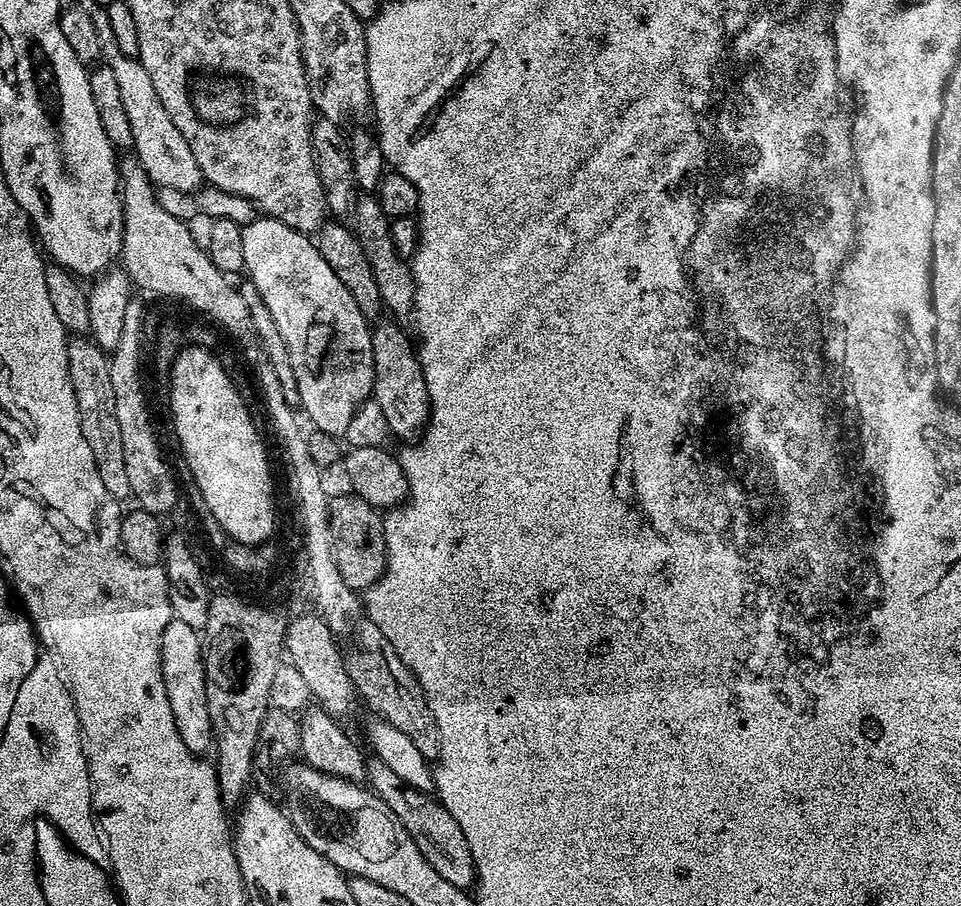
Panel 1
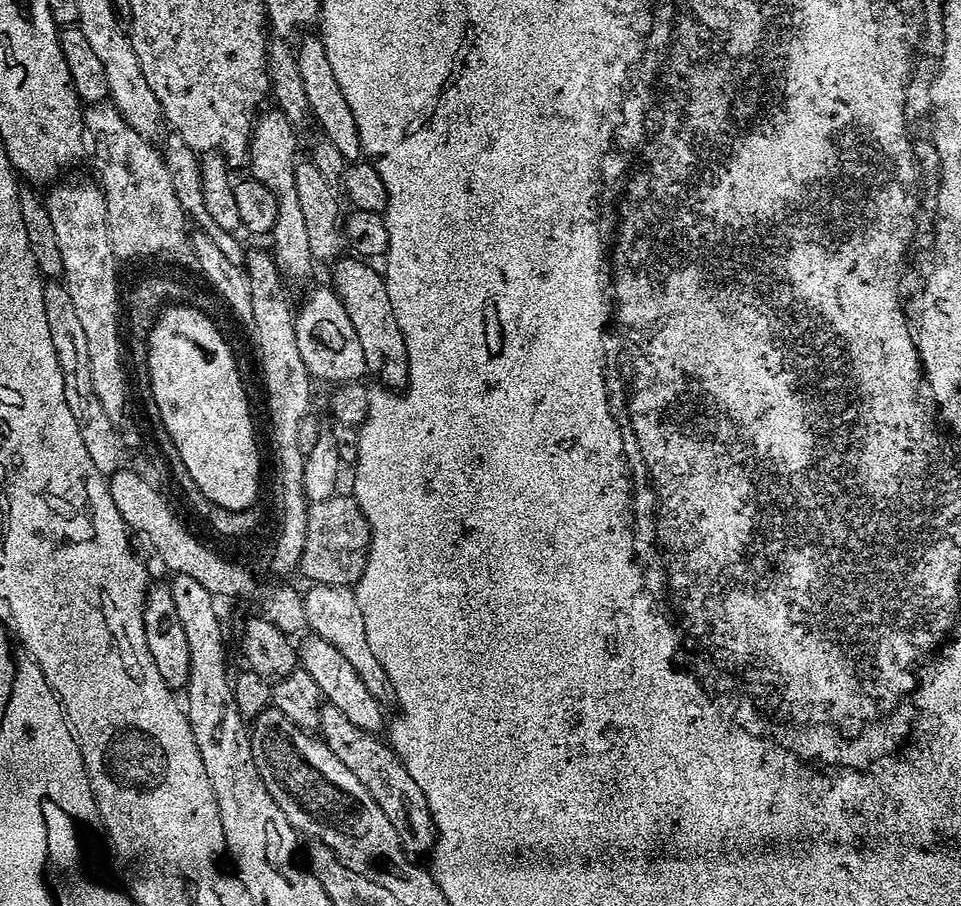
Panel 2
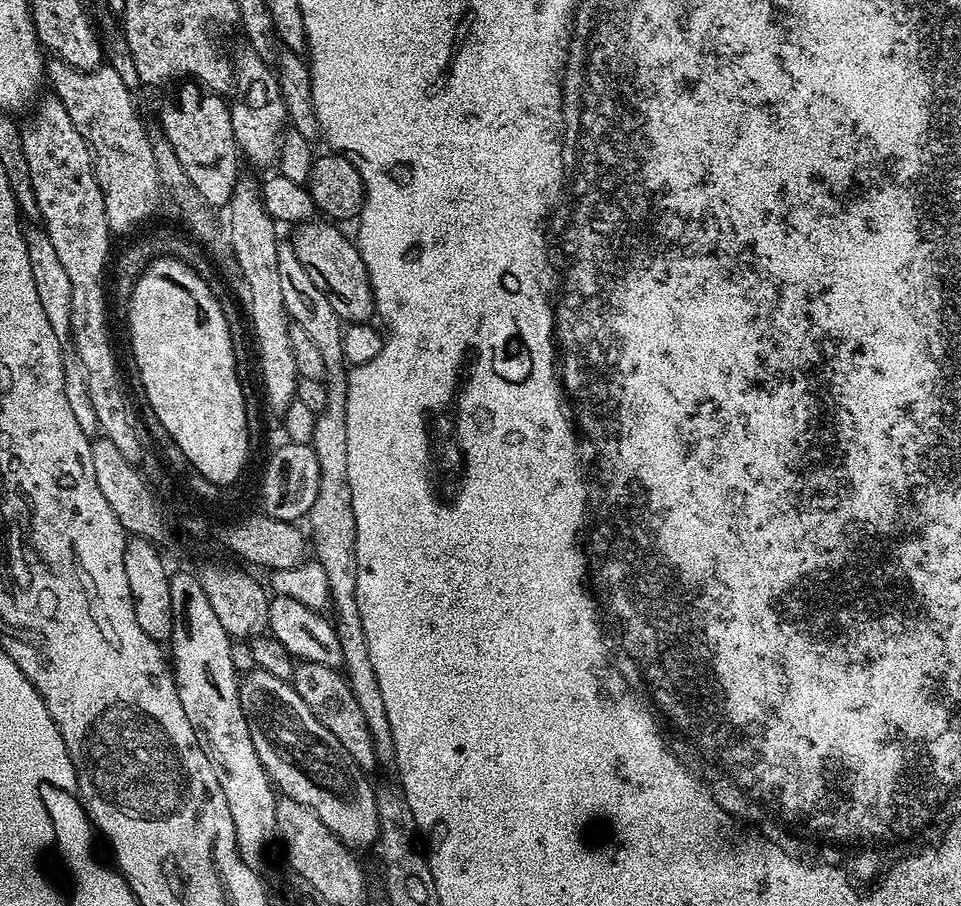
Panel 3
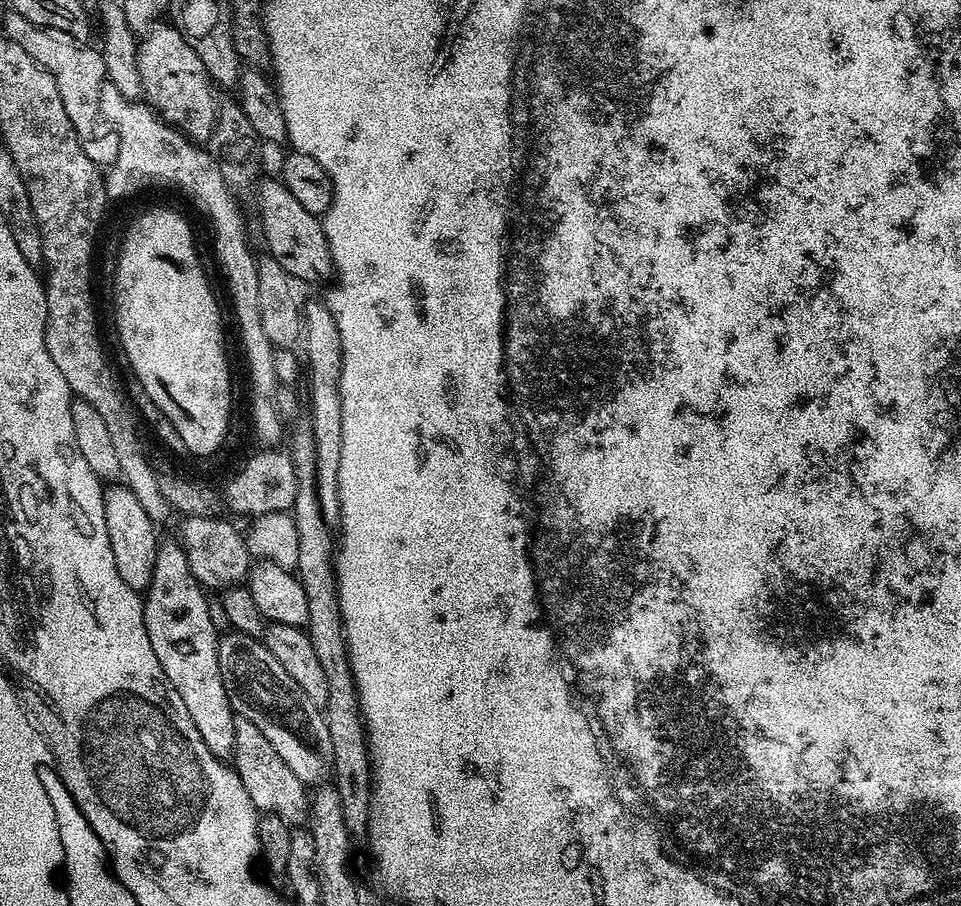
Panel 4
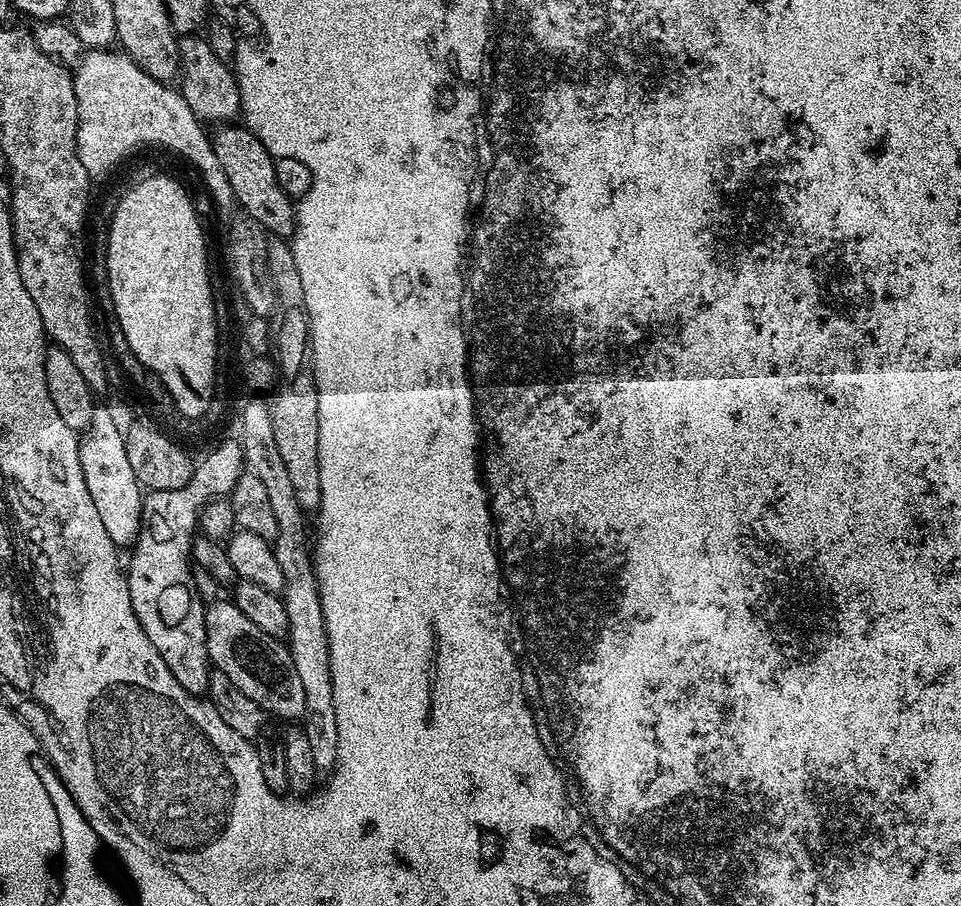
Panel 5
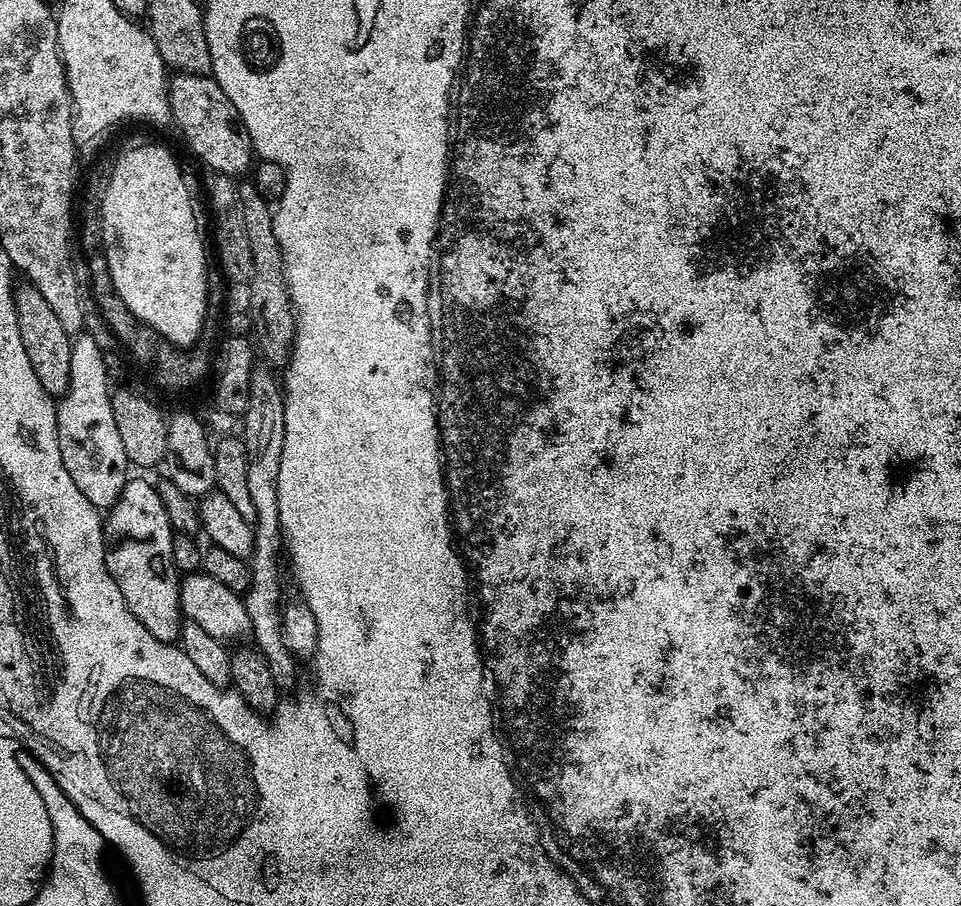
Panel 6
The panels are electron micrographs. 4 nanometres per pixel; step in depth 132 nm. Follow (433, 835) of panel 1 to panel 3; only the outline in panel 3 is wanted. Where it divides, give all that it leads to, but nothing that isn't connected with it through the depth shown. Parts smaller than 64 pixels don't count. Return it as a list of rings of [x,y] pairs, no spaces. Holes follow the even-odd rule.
[[[300,662],[293,667],[290,683],[298,698],[310,706],[310,714],[314,714],[314,718],[318,718],[318,722],[322,722],[322,726],[326,726],[326,730],[330,730],[330,734],[342,742],[348,759],[354,761],[361,773],[371,773],[371,768],[377,767],[374,742],[366,726],[366,716],[362,714],[343,673],[316,662]]]

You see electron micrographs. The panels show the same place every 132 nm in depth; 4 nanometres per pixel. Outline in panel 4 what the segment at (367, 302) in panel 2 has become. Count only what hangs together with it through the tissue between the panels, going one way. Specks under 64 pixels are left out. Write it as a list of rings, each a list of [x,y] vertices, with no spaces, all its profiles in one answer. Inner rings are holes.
[[[276,178],[261,179],[254,188],[254,201],[260,211],[260,228],[264,231],[264,240],[268,243],[267,255],[277,260],[279,266],[300,279],[303,284],[324,284],[334,276],[332,259],[328,243],[325,240],[321,217],[310,214],[296,201],[294,194]]]

